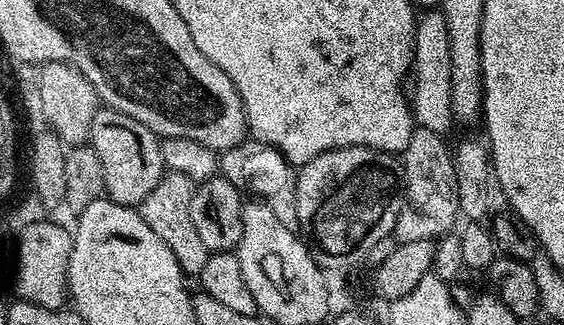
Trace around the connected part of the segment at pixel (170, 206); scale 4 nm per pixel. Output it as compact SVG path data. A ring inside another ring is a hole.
M166 170L159 185L155 185L155 189L151 189L151 193L147 193L147 197L143 197L139 204L139 213L143 221L147 221L151 233L155 233L155 237L159 237L159 241L163 241L163 245L167 245L171 253L175 253L182 271L189 277L200 276L203 265L211 254L207 245L203 245L199 238L199 232L195 230L195 221L191 221L191 197L194 186L191 177Z

